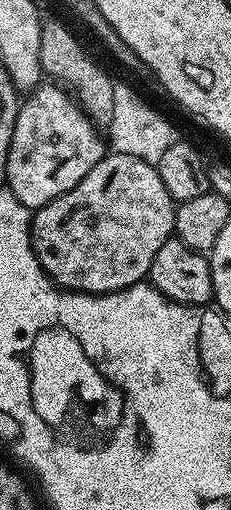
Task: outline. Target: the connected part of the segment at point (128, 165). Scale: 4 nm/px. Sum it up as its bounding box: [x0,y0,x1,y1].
[31,151,177,293]

